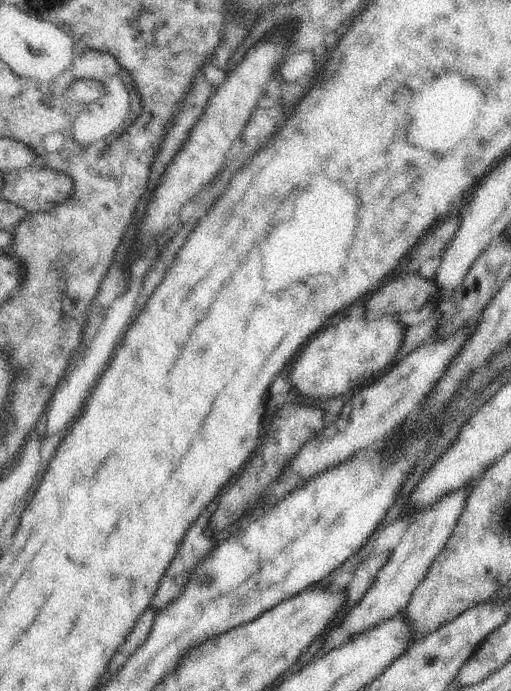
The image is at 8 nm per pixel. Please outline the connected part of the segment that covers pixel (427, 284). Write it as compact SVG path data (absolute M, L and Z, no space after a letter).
M418 272L406 278L398 278L388 282L382 290L378 290L368 302L366 320L378 320L386 314L408 314L412 310L420 310L425 301L436 292L434 283L425 279Z

